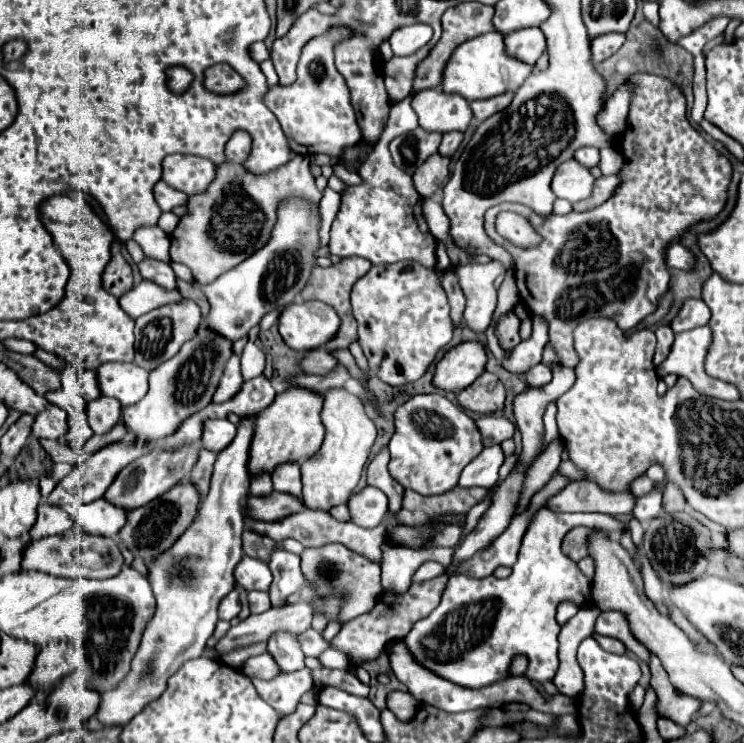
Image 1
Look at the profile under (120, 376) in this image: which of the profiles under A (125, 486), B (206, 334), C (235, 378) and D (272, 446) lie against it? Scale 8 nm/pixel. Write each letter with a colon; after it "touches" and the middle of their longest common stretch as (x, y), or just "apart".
A: apart
B: touches (143, 395)
C: apart
D: apart

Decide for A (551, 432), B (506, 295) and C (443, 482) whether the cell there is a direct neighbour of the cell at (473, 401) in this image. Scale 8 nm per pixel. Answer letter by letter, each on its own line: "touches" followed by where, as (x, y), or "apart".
A: apart
B: apart
C: touches (461, 408)

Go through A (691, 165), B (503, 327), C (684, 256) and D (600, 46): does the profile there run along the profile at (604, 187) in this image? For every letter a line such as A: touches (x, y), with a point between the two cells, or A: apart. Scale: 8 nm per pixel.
A: touches (603, 201)
B: apart
C: apart
D: apart

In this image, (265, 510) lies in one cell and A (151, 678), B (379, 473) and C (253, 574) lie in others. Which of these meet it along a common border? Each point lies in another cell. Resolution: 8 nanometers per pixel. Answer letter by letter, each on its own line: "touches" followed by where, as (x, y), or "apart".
A: touches (244, 502)
B: apart
C: apart

